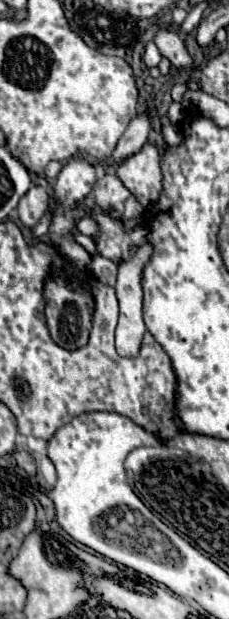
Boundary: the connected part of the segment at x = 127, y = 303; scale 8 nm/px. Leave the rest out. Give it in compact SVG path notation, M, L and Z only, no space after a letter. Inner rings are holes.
M143 245L135 257L119 265L115 295L119 301L119 323L115 329L115 349L121 357L135 357L145 335L141 309L141 269L151 257L151 245Z

